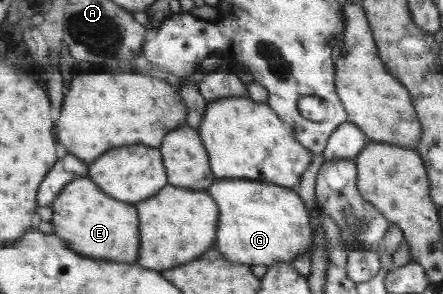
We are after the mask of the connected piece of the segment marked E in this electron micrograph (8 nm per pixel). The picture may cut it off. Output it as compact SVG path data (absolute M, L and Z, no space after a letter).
M86 175L70 181L54 199L52 206L53 234L61 237L71 249L98 260L122 261L122 263L136 261L136 257L138 257L138 215L136 215L136 209L132 205L128 205L128 202L109 197L93 178Z

